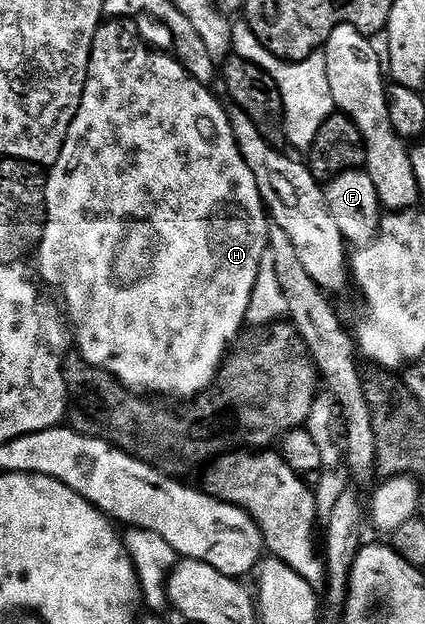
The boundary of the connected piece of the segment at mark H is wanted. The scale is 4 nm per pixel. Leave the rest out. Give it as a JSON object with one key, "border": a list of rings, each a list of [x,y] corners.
{"border":[[[106,19],[98,26],[78,114],[72,119],[72,127],[66,142],[62,144],[60,159],[56,159],[56,163],[48,169],[46,218],[50,222],[50,229],[47,229],[47,237],[36,250],[36,258],[43,279],[55,285],[66,300],[65,308],[68,310],[68,321],[72,326],[77,352],[89,365],[112,373],[120,384],[139,395],[157,395],[162,399],[194,399],[202,395],[200,393],[210,384],[209,389],[215,384],[214,379],[219,376],[218,369],[224,364],[231,348],[230,340],[247,324],[246,312],[256,287],[256,275],[262,266],[263,257],[268,253],[272,222],[256,187],[256,175],[252,175],[248,163],[244,163],[244,155],[240,155],[227,106],[222,106],[209,93],[211,90],[201,85],[182,66],[182,62],[169,52],[153,53],[146,49],[134,25],[137,24],[130,19]]]}

